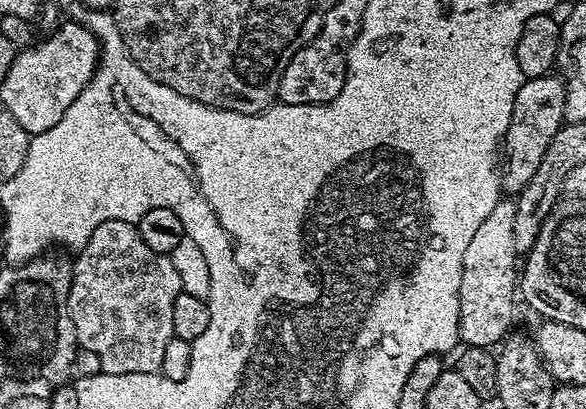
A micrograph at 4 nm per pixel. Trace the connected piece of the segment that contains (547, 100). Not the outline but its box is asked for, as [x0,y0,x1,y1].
[500,74,565,196]

